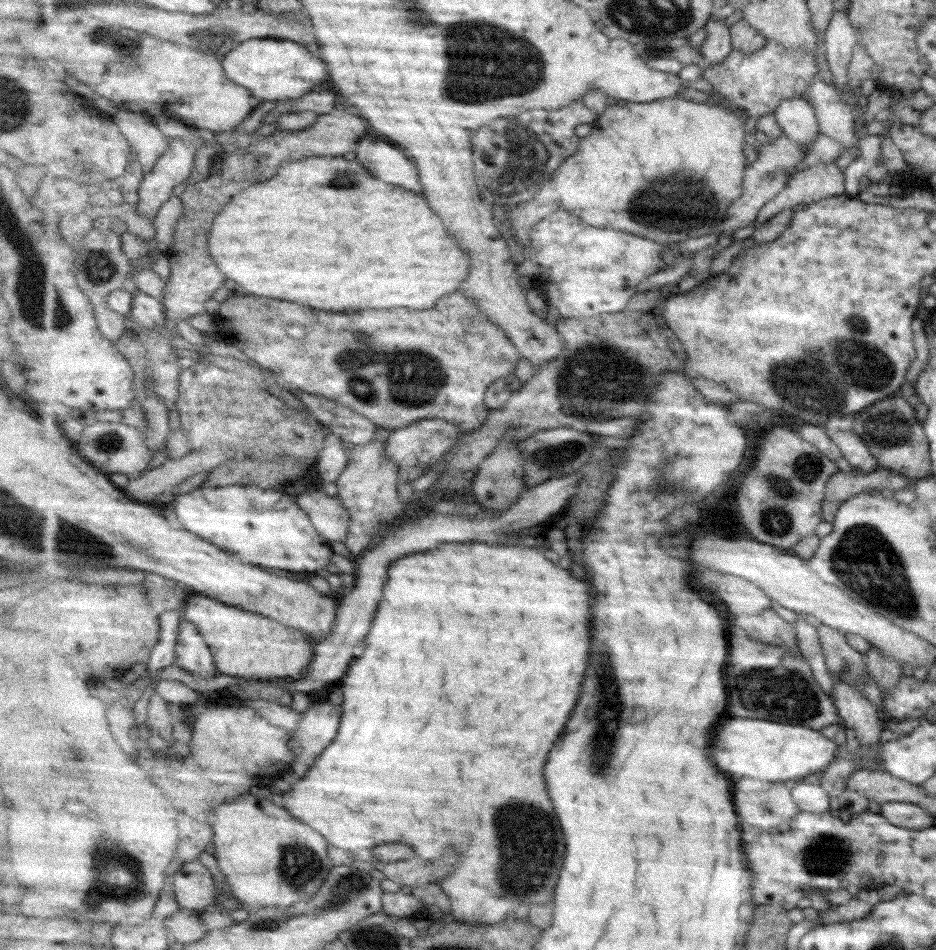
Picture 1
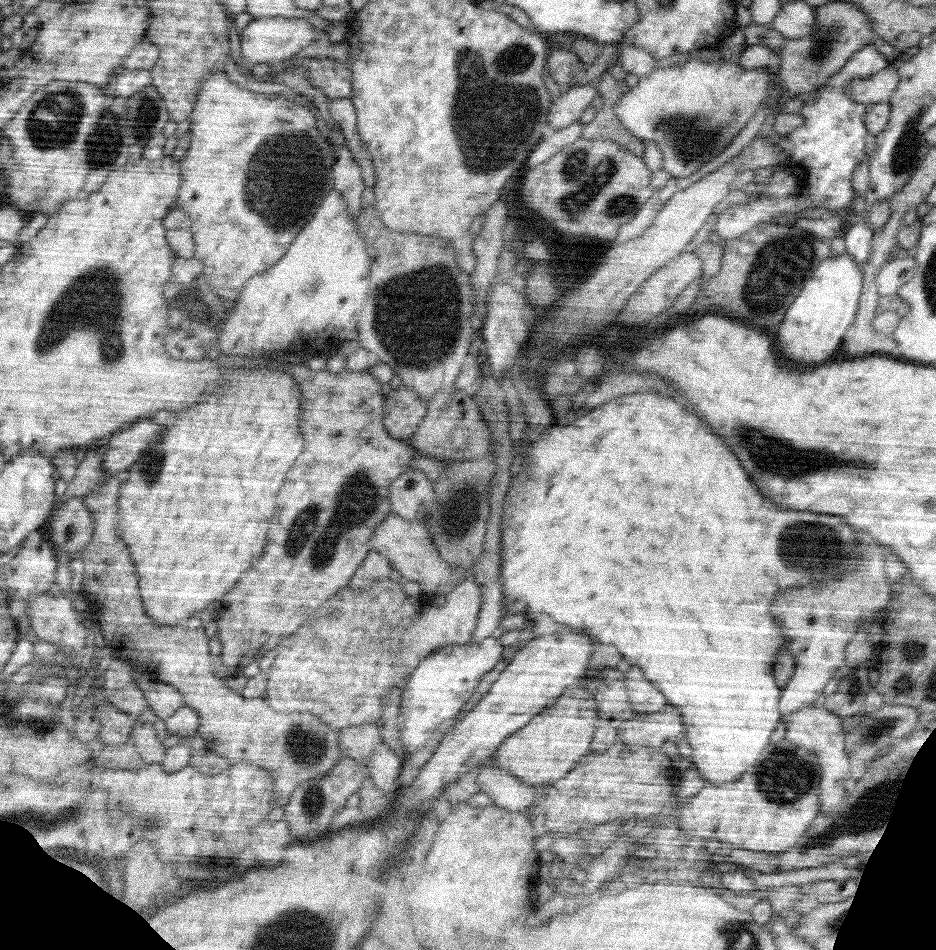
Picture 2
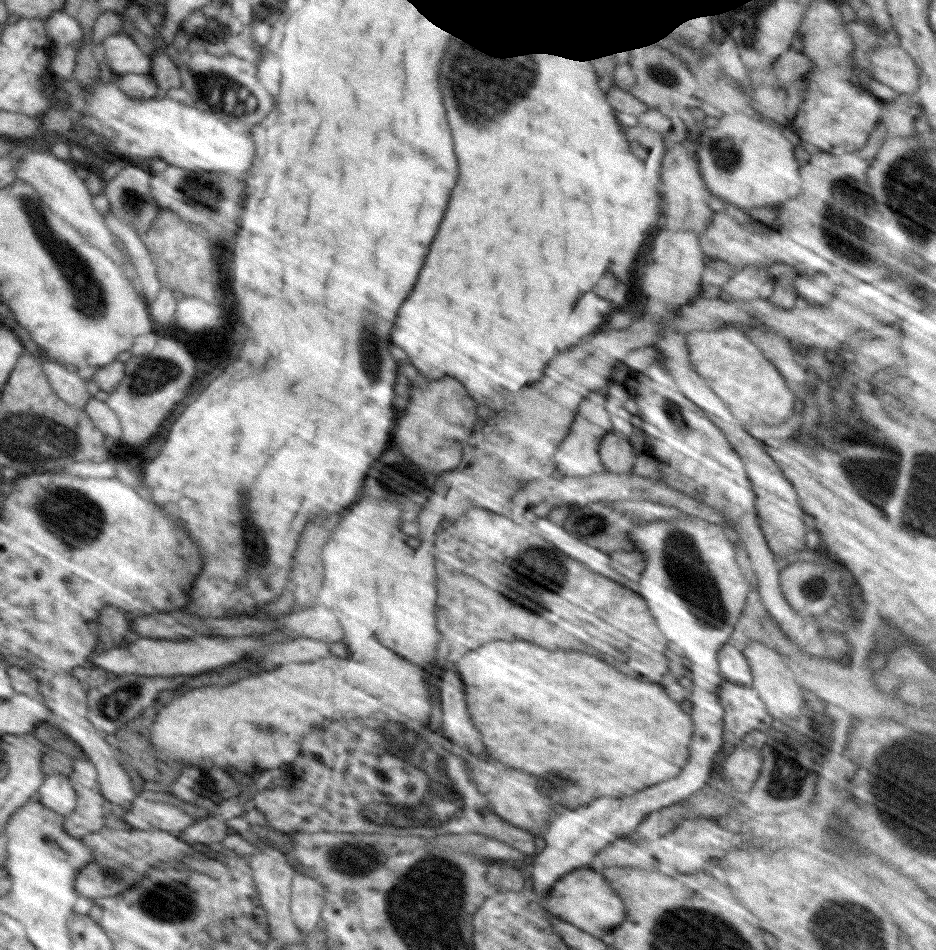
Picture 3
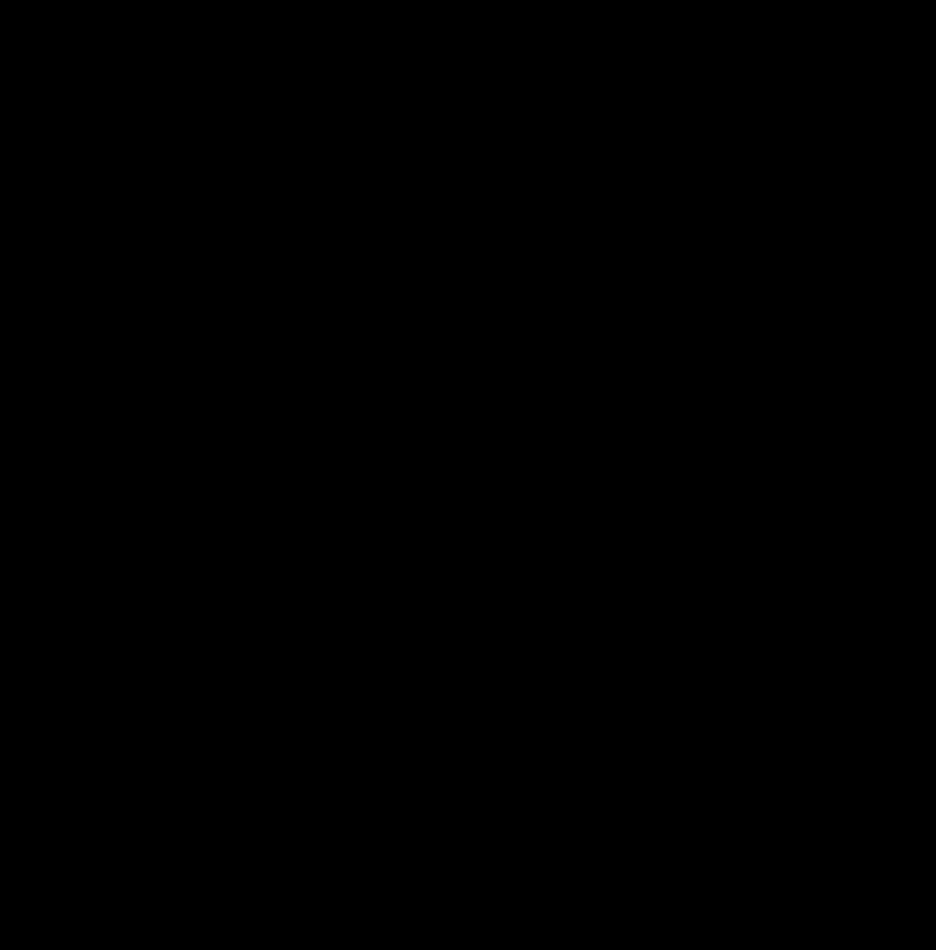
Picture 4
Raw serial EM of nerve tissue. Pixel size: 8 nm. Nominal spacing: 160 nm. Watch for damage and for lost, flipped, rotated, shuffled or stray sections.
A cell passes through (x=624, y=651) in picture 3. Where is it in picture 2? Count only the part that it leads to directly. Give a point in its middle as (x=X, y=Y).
(x=336, y=494)

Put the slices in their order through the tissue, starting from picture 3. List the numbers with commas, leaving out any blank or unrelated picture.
3, 1, 2

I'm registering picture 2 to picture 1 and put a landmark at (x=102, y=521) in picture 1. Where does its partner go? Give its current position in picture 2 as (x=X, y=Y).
(x=380, y=833)

